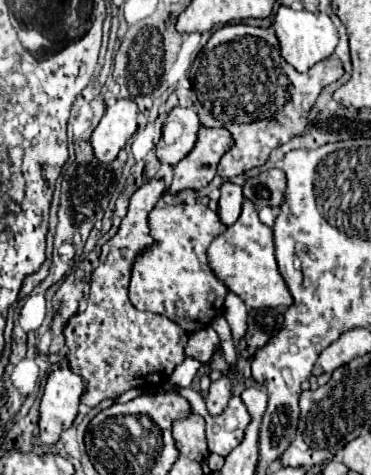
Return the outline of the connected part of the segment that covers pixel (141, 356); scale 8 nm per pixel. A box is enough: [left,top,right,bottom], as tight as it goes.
[64,180,188,408]

